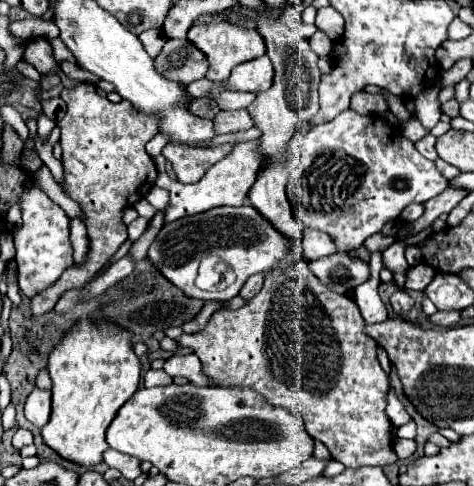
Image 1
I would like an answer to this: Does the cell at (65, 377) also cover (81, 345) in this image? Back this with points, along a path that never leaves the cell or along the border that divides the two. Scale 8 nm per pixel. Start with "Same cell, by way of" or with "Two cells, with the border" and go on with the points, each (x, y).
Same cell, by way of (77, 372)

